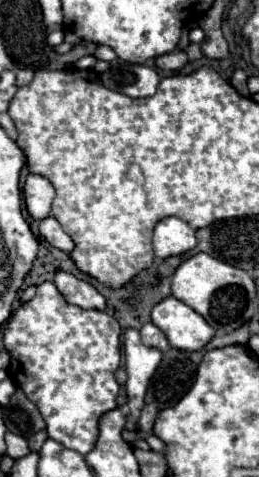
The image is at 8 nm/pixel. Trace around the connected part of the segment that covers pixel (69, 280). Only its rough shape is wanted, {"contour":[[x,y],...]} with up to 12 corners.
{"contour":[[57,271],[53,283],[69,303],[83,309],[105,309],[97,289]]}

